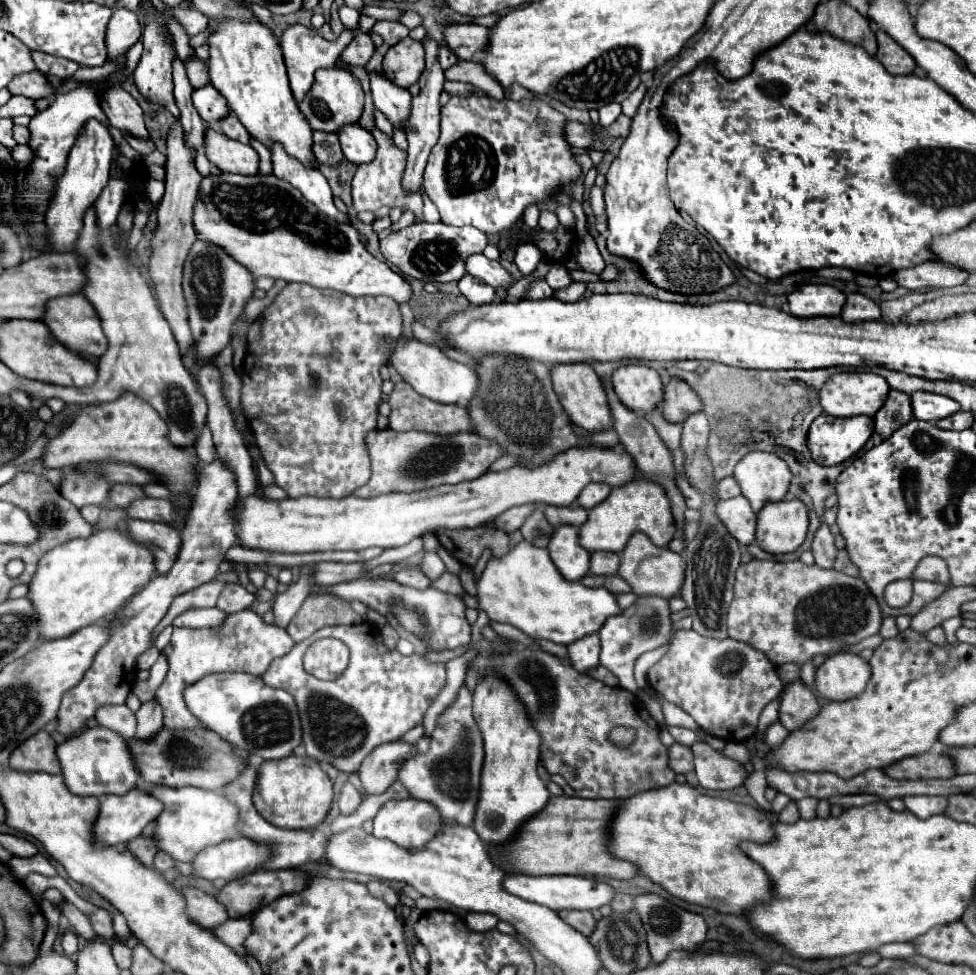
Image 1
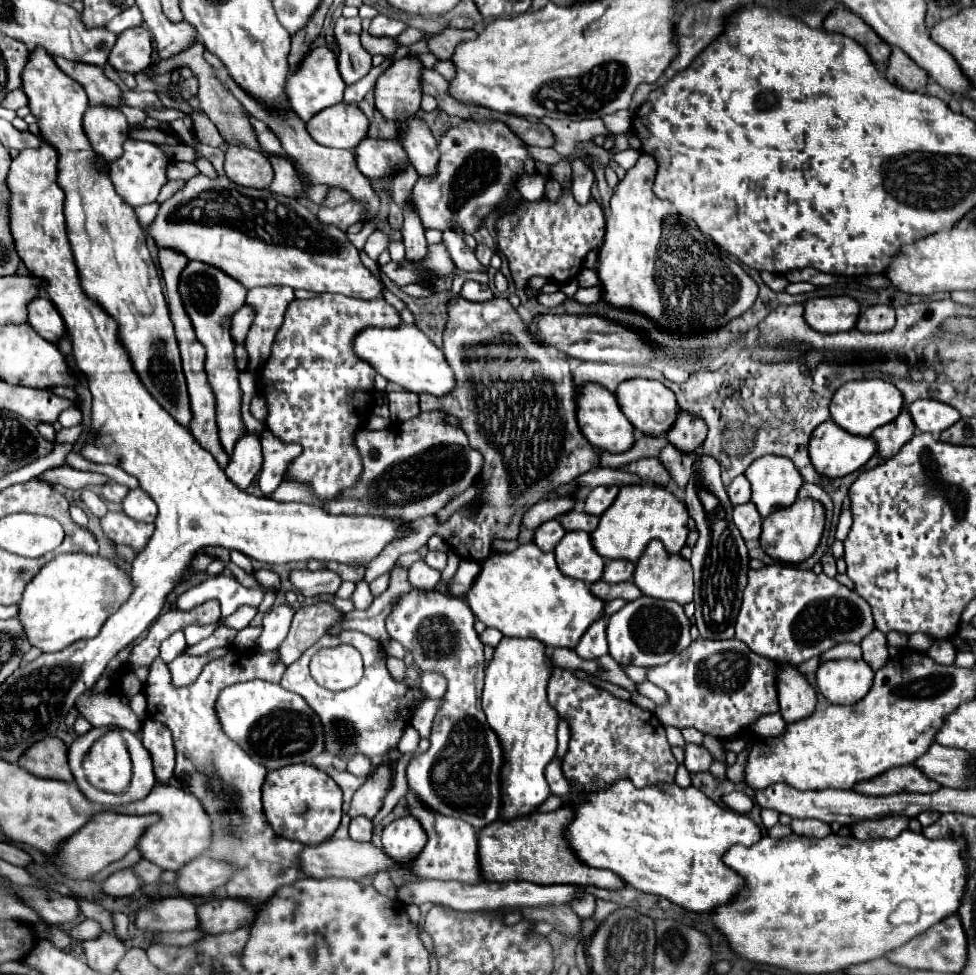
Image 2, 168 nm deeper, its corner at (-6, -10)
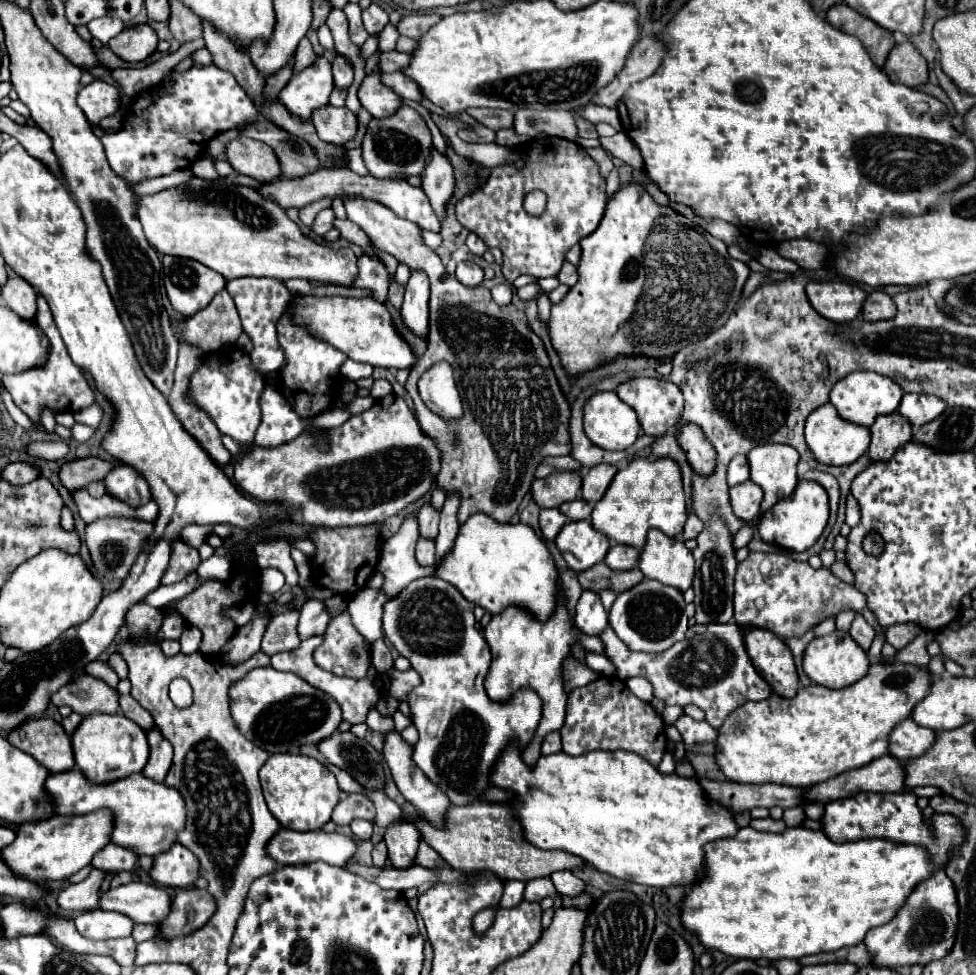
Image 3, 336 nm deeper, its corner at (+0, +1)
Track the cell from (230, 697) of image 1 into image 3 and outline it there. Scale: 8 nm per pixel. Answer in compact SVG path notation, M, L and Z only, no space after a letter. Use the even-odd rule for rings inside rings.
M272 666L256 668L238 680L230 688L232 700L232 716L238 728L252 740L256 746L264 748L270 754L288 752L292 746L316 744L338 730L342 722L342 710L338 702L328 694L312 688L304 678L292 672L280 672ZM298 736L298 738L296 738Z

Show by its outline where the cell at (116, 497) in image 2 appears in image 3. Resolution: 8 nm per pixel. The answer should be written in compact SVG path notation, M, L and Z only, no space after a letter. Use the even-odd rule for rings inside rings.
M96 456L90 458L80 458L80 460L72 460L60 466L58 478L60 482L72 490L72 488L86 488L90 482L96 480L104 480L104 476L108 474L108 468L112 468L114 464Z

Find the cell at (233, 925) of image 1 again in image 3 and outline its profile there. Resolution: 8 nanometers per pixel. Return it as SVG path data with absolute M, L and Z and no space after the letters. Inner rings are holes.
M138 924L134 926L134 932L132 932L132 938L134 942L144 942L144 940L150 940L158 934L158 926L156 924Z

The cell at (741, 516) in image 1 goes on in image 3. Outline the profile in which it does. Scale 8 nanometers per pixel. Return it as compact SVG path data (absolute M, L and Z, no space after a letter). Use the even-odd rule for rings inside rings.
M746 480L742 484L736 484L730 488L730 504L732 510L738 518L750 522L758 516L760 512L760 502L762 502L762 488L756 486L752 480Z

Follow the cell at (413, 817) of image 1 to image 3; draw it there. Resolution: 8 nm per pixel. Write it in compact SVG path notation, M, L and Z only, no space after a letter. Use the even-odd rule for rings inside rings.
M396 822L396 824L388 826L384 840L388 844L388 858L390 858L392 866L408 868L414 864L418 844L420 844L420 834L412 824Z

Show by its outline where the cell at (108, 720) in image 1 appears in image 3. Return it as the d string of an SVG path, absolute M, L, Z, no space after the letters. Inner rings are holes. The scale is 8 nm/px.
M88 674L50 694L50 702L54 706L70 706L74 712L82 716L96 712L116 714L120 710L118 692L112 690L104 680L92 678Z

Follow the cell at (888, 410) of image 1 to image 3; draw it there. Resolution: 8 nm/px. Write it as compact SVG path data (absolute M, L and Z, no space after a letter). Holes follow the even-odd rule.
M892 412L892 416L878 416L870 428L872 442L868 446L868 456L872 462L888 462L898 448L902 448L912 438L912 426Z

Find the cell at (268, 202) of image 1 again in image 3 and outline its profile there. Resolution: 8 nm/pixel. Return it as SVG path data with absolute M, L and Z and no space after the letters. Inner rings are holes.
M234 176L214 180L214 182L204 180L204 178L192 178L188 184L162 190L152 196L142 196L138 200L136 216L144 226L144 234L148 242L158 252L196 260L212 268L214 272L222 274L226 280L234 280L242 276L276 278L276 280L304 278L304 280L320 280L320 282L350 286L358 272L356 256L352 250L348 248L330 250L316 244L310 236L300 232L300 228L286 216L282 208L276 208L272 200L260 200L260 196L252 192L252 188L236 184Z

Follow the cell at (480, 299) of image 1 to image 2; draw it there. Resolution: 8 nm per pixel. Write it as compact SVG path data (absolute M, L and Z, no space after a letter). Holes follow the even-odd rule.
M466 281L460 295L468 301L490 301L494 297L494 293L490 291L488 285L482 285L476 281Z

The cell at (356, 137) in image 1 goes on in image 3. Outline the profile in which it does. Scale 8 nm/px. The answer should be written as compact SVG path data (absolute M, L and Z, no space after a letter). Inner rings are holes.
M402 104L390 118L372 118L362 140L362 154L368 172L376 178L408 178L422 176L432 150L432 134L424 118L412 108Z

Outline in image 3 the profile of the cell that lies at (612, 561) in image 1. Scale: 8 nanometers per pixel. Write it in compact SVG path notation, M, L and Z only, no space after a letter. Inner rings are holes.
M614 546L608 550L606 564L614 570L632 570L638 564L640 552L632 546Z

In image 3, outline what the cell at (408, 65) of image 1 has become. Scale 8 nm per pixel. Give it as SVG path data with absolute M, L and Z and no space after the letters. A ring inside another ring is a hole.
M372 72L362 80L358 100L374 118L388 118L402 104L402 98L380 82L380 72Z

